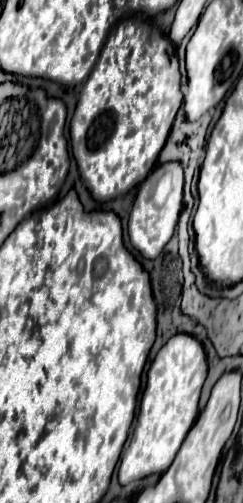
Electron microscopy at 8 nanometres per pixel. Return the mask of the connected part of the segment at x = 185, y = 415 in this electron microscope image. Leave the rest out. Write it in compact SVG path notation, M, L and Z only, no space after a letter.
M191 334L171 336L157 352L147 370L147 384L141 394L137 424L129 446L119 462L119 482L145 478L147 474L163 474L173 462L185 434L199 414L199 394L207 378L207 362L201 342Z

